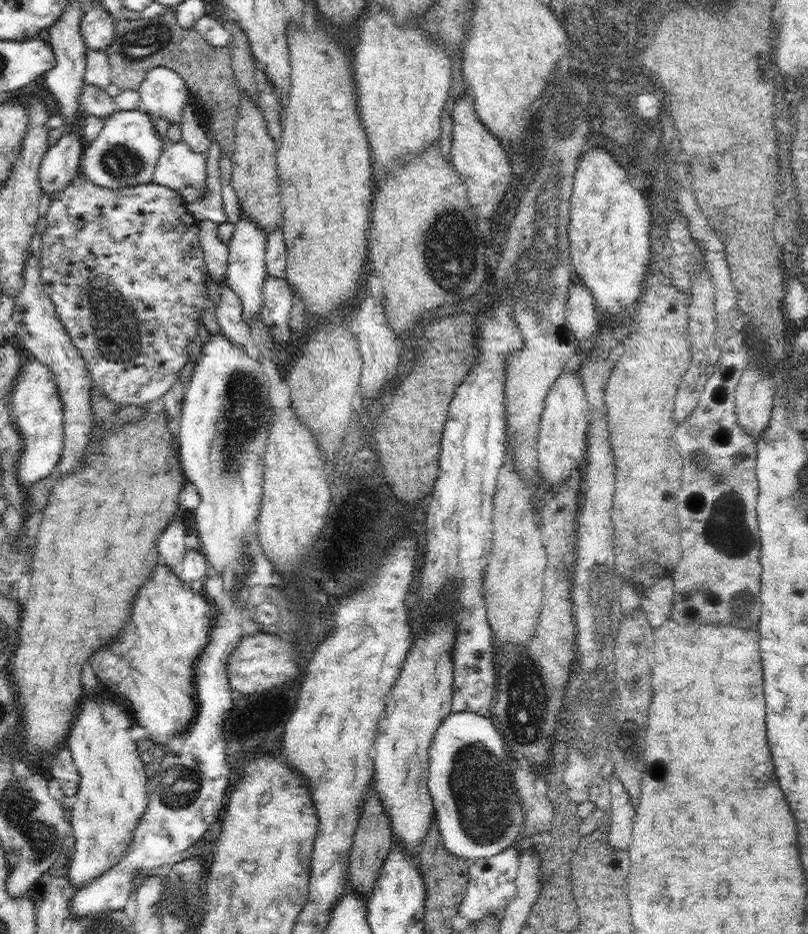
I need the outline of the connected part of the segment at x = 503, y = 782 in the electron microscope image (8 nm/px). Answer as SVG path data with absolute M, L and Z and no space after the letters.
M451 711L430 743L428 789L444 847L458 859L501 853L524 832L525 820L513 787L505 739L490 716Z

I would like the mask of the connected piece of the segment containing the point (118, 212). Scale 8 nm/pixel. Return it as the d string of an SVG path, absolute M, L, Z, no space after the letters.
M80 174L66 189L56 191L51 196L51 204L46 210L48 225L41 235L42 256L39 260L44 290L52 299L56 313L66 327L71 341L83 356L93 384L100 388L104 395L108 395L116 405L145 406L147 402L162 398L179 378L180 371L188 363L188 343L194 339L196 329L203 322L202 313L204 313L204 305L206 305L206 297L208 297L206 284L208 276L206 274L209 273L200 238L198 238L199 222L192 217L192 214L186 209L186 205L185 199L177 190L160 186L160 184L150 182L120 189L110 189L98 185Z

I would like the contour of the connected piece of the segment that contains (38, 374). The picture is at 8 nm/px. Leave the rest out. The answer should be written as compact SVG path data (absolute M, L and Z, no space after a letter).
M26 356L12 385L10 410L24 448L18 460L18 481L27 487L46 479L58 466L64 448L64 405L46 364Z

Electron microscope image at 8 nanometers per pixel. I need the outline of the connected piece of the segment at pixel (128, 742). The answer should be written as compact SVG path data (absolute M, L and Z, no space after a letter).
M94 694L82 698L73 726L69 730L68 748L80 775L77 801L69 809L75 847L68 877L76 885L76 890L89 885L121 860L122 855L128 851L132 833L140 822L140 817L148 808L147 780L150 773L146 771L144 762L140 759L138 744L130 735L130 730L135 725L131 709L120 697L112 694Z

